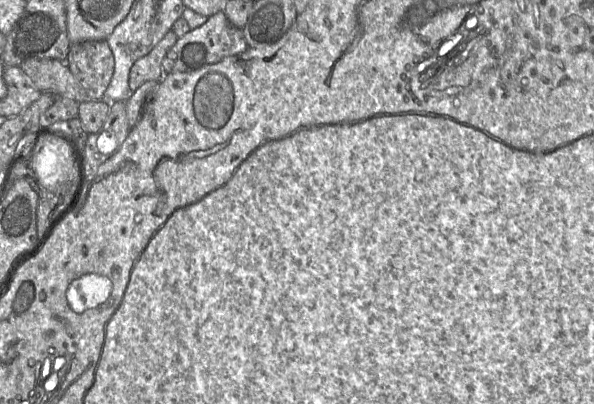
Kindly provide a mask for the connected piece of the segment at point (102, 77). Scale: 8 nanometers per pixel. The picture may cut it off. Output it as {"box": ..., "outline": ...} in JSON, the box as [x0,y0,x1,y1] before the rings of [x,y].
{"box":[65,40,114,99],"outline":[[[106,40],[71,44],[65,63],[88,99],[104,99],[114,72],[114,57]]]}

